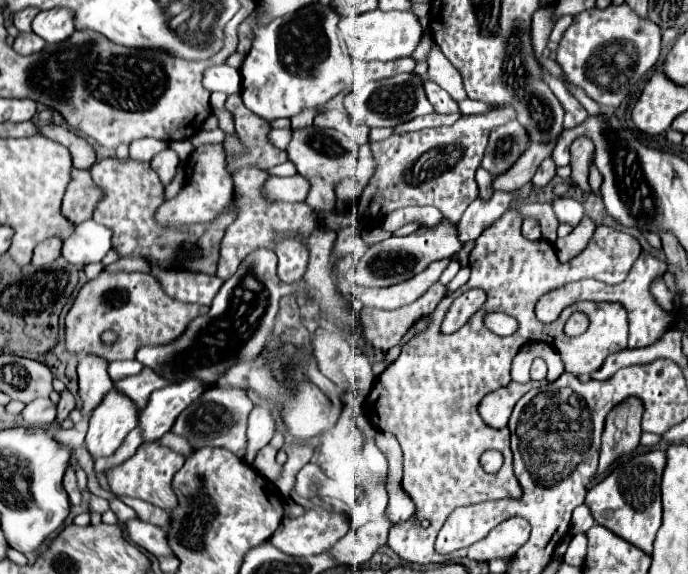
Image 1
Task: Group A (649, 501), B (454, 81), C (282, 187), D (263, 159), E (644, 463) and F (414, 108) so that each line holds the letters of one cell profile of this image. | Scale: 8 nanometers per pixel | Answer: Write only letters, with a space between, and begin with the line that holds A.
A E
B
C
D
F

